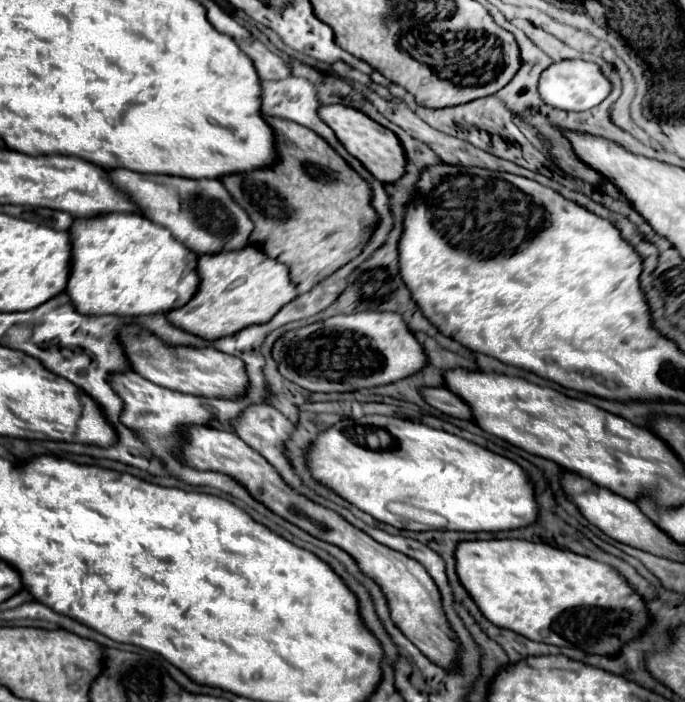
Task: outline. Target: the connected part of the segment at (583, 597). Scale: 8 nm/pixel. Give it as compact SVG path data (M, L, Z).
M470 540L462 542L454 552L458 562L458 578L466 586L470 598L480 612L496 626L514 630L530 640L554 646L580 648L592 654L612 656L620 646L650 624L644 600L626 584L626 580L610 566L570 550L560 550L542 542L528 540Z

